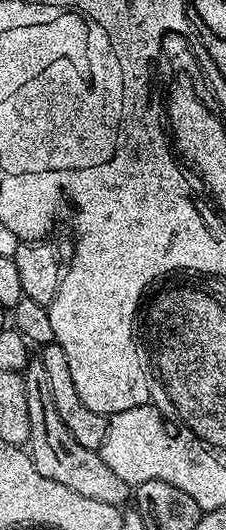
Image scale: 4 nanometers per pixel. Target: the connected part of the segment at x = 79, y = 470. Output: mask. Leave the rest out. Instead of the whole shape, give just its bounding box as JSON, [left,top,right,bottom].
[21,359,133,506]

